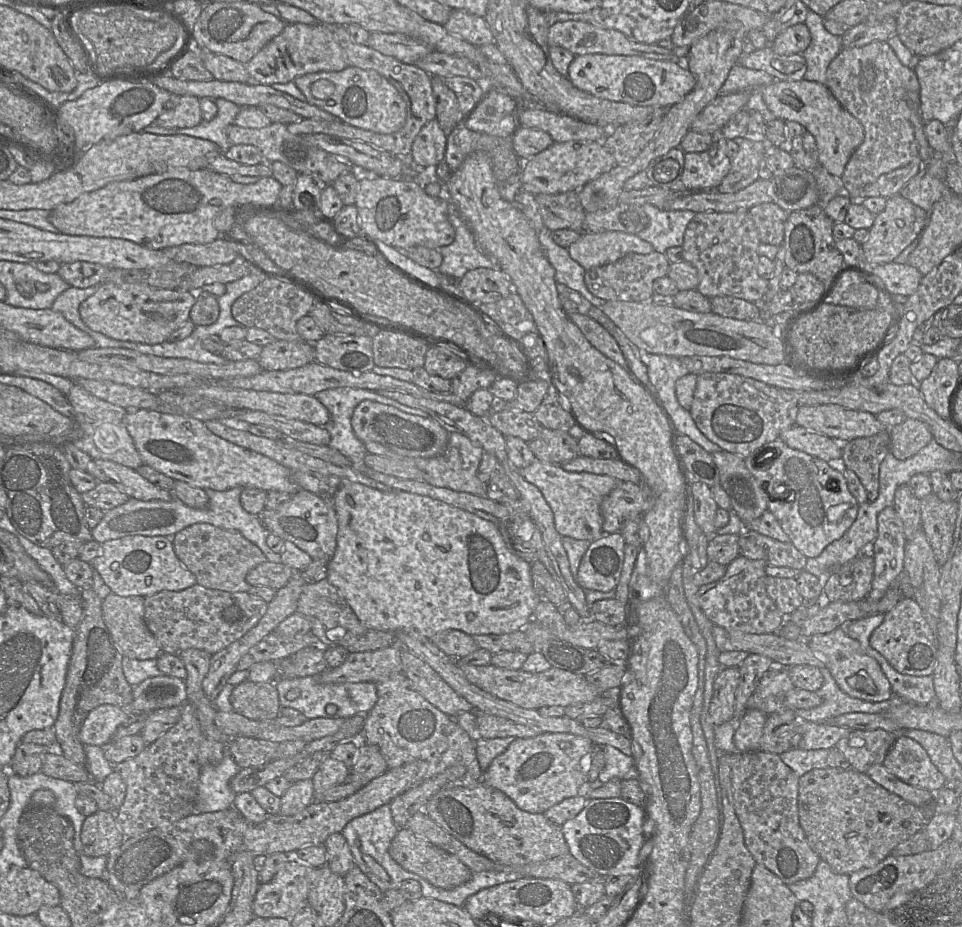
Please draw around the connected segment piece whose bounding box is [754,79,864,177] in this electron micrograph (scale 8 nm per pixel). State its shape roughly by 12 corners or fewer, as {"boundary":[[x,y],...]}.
{"boundary":[[826,85],[758,89],[777,119],[816,141],[819,165],[841,177],[862,124]]}

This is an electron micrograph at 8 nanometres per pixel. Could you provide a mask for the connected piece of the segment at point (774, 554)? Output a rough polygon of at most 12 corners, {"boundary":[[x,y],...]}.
{"boundary":[[747,529],[739,556],[768,566],[804,570],[807,557],[791,542]]}

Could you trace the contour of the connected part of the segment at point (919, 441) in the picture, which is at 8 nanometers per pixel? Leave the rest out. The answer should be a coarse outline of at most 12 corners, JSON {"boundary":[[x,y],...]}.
{"boundary":[[912,418],[887,430],[898,460],[916,455],[933,439]]}

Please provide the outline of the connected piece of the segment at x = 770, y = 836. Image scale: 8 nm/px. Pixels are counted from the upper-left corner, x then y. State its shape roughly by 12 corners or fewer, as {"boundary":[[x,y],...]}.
{"boundary":[[729,754],[734,807],[756,863],[786,885],[820,861],[778,754]]}

